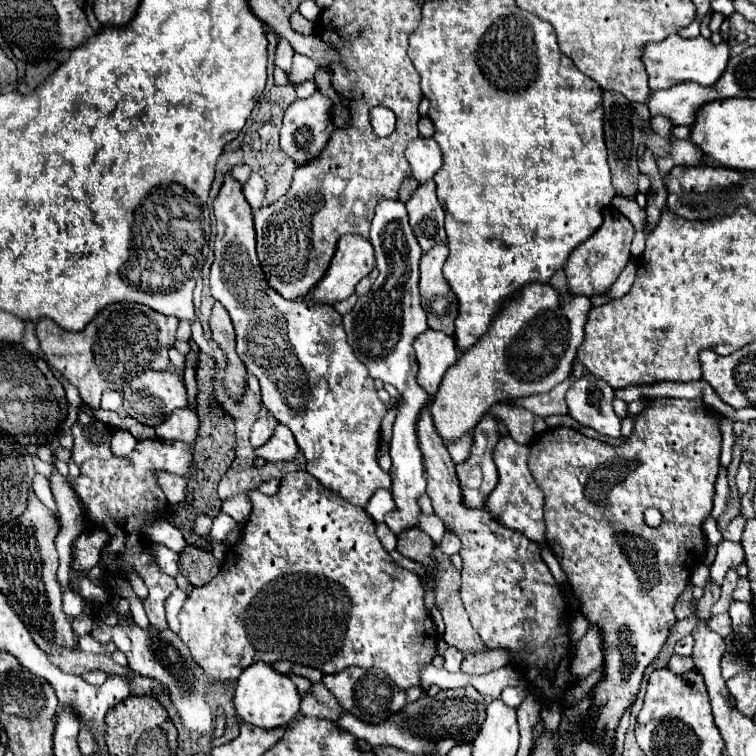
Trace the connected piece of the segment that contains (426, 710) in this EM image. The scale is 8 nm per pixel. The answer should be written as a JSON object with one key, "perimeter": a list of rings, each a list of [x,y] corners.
{"perimeter":[[[462,687],[462,689],[444,689],[440,691],[434,699],[428,701],[428,695],[420,697],[418,701],[406,705],[400,713],[392,715],[386,723],[380,725],[368,725],[352,713],[344,713],[338,721],[336,727],[340,731],[348,731],[358,739],[368,741],[372,747],[376,745],[394,745],[402,751],[414,753],[414,755],[424,755],[424,751],[438,749],[442,755],[446,755],[454,745],[472,741],[484,721],[484,699],[474,687]]]}

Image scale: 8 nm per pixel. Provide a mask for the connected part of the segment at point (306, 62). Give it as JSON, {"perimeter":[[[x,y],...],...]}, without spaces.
{"perimeter":[[[294,55],[294,65],[292,65],[292,81],[294,83],[302,83],[302,81],[308,81],[308,79],[314,79],[316,71],[320,67],[310,59],[310,57],[304,57],[304,55]]]}

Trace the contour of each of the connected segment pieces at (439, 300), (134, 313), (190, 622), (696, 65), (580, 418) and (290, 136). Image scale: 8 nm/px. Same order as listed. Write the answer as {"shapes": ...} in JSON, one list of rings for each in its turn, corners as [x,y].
{"shapes":[[[[436,245],[434,249],[430,249],[428,253],[422,255],[422,261],[420,261],[420,295],[424,299],[424,309],[428,315],[428,327],[442,331],[446,335],[454,335],[454,319],[458,315],[458,311],[456,311],[458,301],[442,277],[444,261],[446,261],[446,245]]],[[[116,303],[116,305],[108,305],[104,311],[100,311],[90,321],[90,325],[78,333],[68,333],[64,329],[60,329],[58,325],[54,325],[54,321],[40,319],[36,323],[36,337],[40,341],[40,349],[48,357],[50,367],[56,369],[64,379],[68,379],[68,383],[72,383],[78,389],[84,403],[98,409],[100,397],[104,391],[122,391],[124,381],[132,381],[132,377],[138,377],[144,371],[144,367],[156,369],[156,371],[162,371],[164,367],[168,367],[168,351],[174,347],[176,327],[178,327],[176,317],[166,317],[146,305]]],[[[294,471],[294,473],[286,473],[280,481],[280,489],[274,495],[264,495],[258,489],[248,493],[248,499],[252,503],[252,513],[248,517],[248,521],[244,523],[240,541],[236,541],[234,545],[230,545],[226,549],[226,557],[222,561],[220,573],[206,585],[196,587],[182,611],[180,611],[180,639],[188,645],[192,657],[198,661],[198,665],[208,673],[208,677],[214,677],[218,681],[236,681],[240,677],[240,673],[250,667],[252,663],[264,661],[268,665],[276,663],[276,661],[292,661],[292,663],[300,663],[306,667],[314,667],[320,669],[324,675],[332,675],[332,673],[340,673],[346,667],[378,667],[384,673],[388,673],[388,677],[392,677],[392,681],[400,687],[400,689],[408,689],[418,685],[418,673],[420,673],[420,665],[430,663],[432,657],[436,655],[436,625],[432,623],[430,613],[424,607],[424,589],[418,581],[418,575],[398,567],[390,553],[382,547],[380,539],[376,537],[376,523],[374,519],[360,507],[356,505],[348,505],[348,501],[344,501],[342,497],[336,497],[336,493],[332,493],[330,489],[324,489],[324,485],[320,485],[320,481],[316,481],[308,471]]],[[[670,35],[660,43],[648,43],[642,49],[642,61],[650,77],[650,89],[668,89],[672,85],[684,83],[684,81],[694,81],[700,85],[714,85],[720,75],[726,69],[728,61],[728,45],[712,45],[710,39],[698,35],[692,39],[684,39],[680,35]]],[[[586,375],[566,391],[568,415],[582,427],[590,427],[606,437],[620,437],[620,417],[612,409],[614,389],[598,377]]],[[[316,91],[308,99],[296,99],[290,105],[290,109],[284,113],[284,123],[282,123],[282,129],[280,129],[280,149],[296,165],[308,163],[308,161],[312,161],[312,157],[318,157],[318,153],[324,151],[332,131],[336,129],[334,123],[332,123],[332,111],[334,111],[334,103],[326,95]]]]}

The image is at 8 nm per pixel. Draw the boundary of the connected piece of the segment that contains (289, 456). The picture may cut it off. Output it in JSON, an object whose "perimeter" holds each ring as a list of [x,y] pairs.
{"perimeter":[[[278,425],[274,429],[274,435],[270,437],[268,443],[264,443],[260,449],[254,451],[256,457],[268,461],[268,463],[280,463],[280,461],[292,461],[294,455],[298,453],[298,445],[288,431],[288,427]]]}

